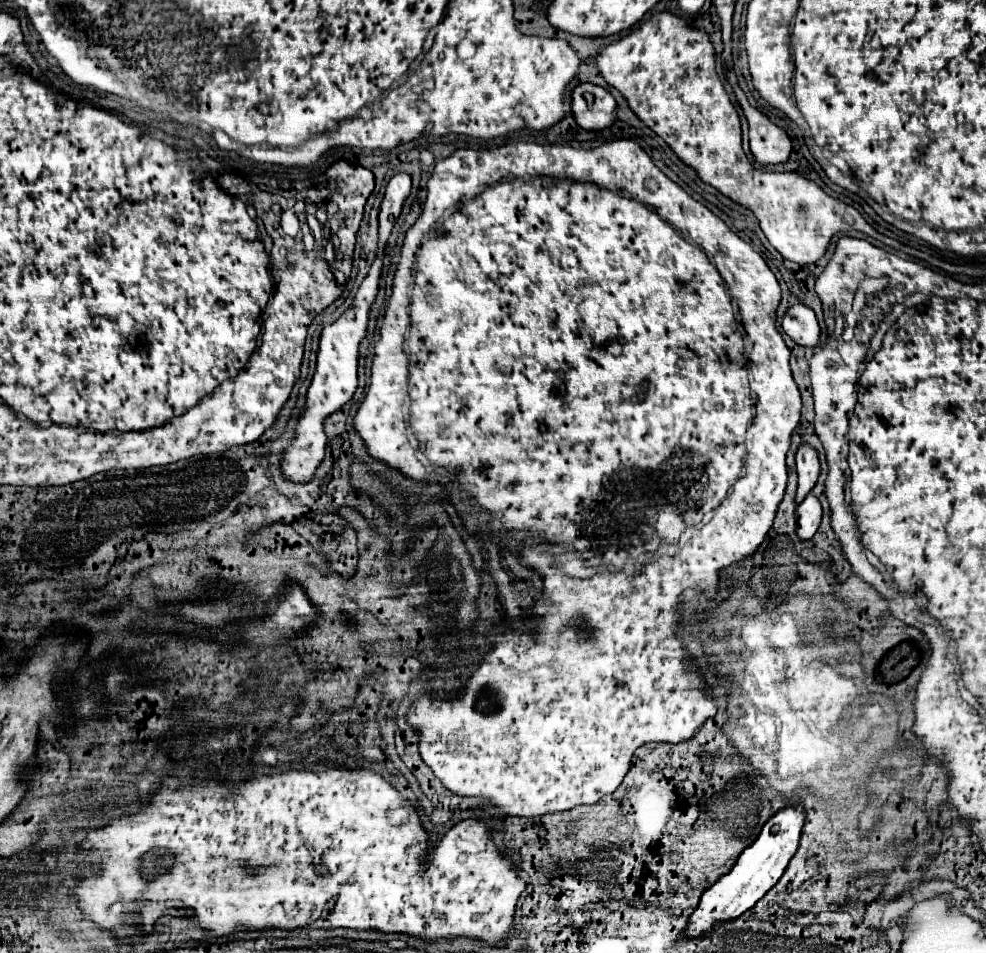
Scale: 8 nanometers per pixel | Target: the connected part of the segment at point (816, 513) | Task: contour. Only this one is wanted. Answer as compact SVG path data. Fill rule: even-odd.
M810 492L796 508L796 532L802 540L808 540L816 534L818 526L820 526L820 520L822 520L822 506L818 502L818 498Z

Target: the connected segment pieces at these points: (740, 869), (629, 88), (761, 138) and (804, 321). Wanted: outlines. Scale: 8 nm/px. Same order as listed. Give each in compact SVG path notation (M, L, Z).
M784 808L778 814L774 814L762 828L760 836L752 846L748 846L732 870L724 876L720 876L710 888L704 890L698 908L690 916L690 924L686 928L686 936L702 936L712 928L714 922L726 922L734 920L746 910L750 910L784 874L790 858L794 856L800 840L804 824L804 810L802 808Z
M668 12L654 14L650 20L640 24L636 30L626 34L622 40L602 48L600 56L598 56L598 68L600 68L602 76L606 78L606 82L624 94L624 98L628 100L628 106L636 112L636 116L648 128L652 128L660 138L664 138L664 142L678 154L678 158L684 164L692 166L706 184L718 188L724 196L740 202L742 206L750 208L756 214L756 218L760 222L760 228L766 234L768 242L786 260L796 262L800 266L814 264L824 256L824 252L830 244L830 238L836 232L860 230L860 232L884 242L884 245L892 249L896 248L897 251L924 260L932 266L936 266L936 268L942 266L942 260L936 260L936 258L928 256L928 253L876 232L860 216L860 212L856 208L852 208L852 206L840 202L840 200L830 198L828 194L824 194L824 190L818 184L814 184L814 182L810 182L810 180L806 180L806 178L802 178L794 172L760 172L760 170L754 170L752 164L746 160L746 154L742 150L740 118L738 118L738 112L732 106L728 94L724 92L724 86L722 86L720 78L716 76L714 48L712 48L712 42L710 42L710 38L704 30L688 28L684 24L684 20L680 20L678 16L668 14Z
M732 70L726 74L730 86L734 91L737 104L744 112L748 126L750 126L750 150L758 164L780 164L786 162L792 152L792 142L784 130L780 130L776 124L772 124L764 114L760 114L756 108L748 104L745 93L738 85L736 74Z
M796 304L786 312L786 316L782 318L782 330L800 346L812 348L820 340L820 326L816 314L804 304Z

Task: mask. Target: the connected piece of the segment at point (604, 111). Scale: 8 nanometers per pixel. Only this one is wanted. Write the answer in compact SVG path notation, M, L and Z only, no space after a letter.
M578 84L572 90L572 112L584 130L604 130L616 122L616 100L596 84Z

